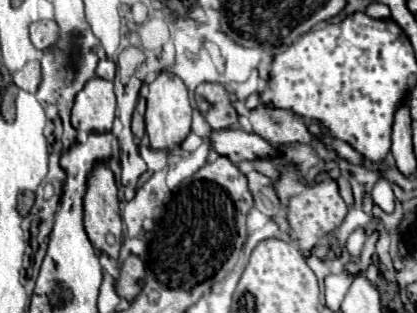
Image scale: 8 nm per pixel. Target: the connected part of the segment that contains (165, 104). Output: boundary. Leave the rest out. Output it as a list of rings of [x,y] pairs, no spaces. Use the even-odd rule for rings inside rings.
[[[161,71],[155,77],[155,81],[149,85],[145,125],[147,125],[147,135],[151,139],[151,147],[155,147],[155,149],[179,147],[179,143],[189,135],[189,131],[191,131],[191,103],[189,103],[189,91],[181,77],[169,73],[169,71]]]

